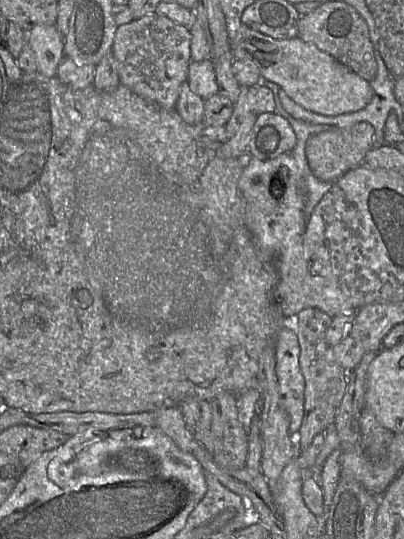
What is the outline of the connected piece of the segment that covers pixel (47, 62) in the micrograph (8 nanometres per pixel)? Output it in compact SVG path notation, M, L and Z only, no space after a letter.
M37 25L27 32L27 43L35 54L37 71L46 77L56 77L64 57L64 39L56 25Z

